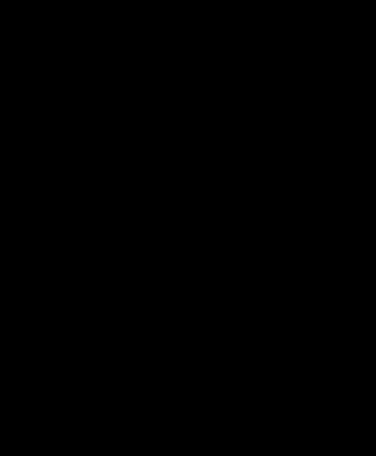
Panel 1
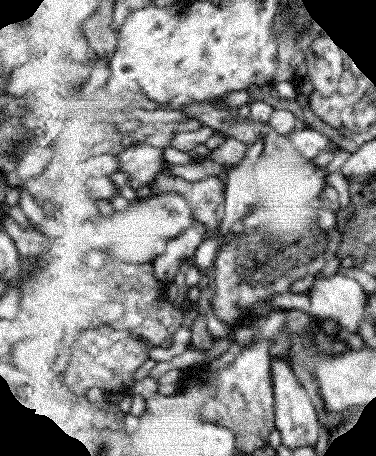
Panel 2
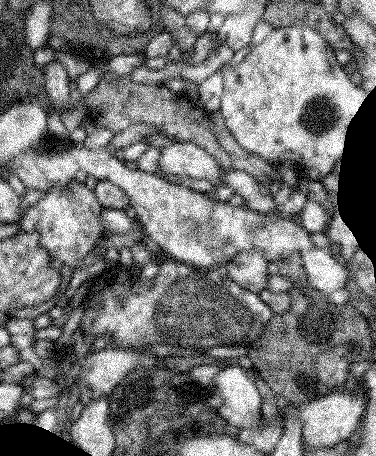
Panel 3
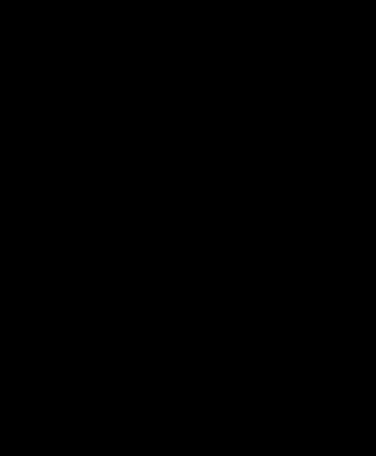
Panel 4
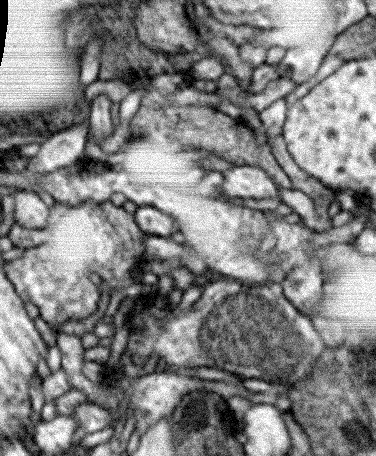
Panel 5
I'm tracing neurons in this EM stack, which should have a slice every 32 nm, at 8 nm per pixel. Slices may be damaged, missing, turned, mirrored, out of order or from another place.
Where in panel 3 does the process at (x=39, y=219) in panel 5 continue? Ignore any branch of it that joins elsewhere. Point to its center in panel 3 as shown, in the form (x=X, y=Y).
(x=3, y=205)

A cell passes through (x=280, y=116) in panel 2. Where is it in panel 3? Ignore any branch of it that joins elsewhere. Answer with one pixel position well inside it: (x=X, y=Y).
(x=315, y=218)

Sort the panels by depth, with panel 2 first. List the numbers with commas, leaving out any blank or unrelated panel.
2, 5, 3

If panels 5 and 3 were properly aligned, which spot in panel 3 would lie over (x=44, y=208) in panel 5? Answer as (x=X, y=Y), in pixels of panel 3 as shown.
(x=13, y=197)

